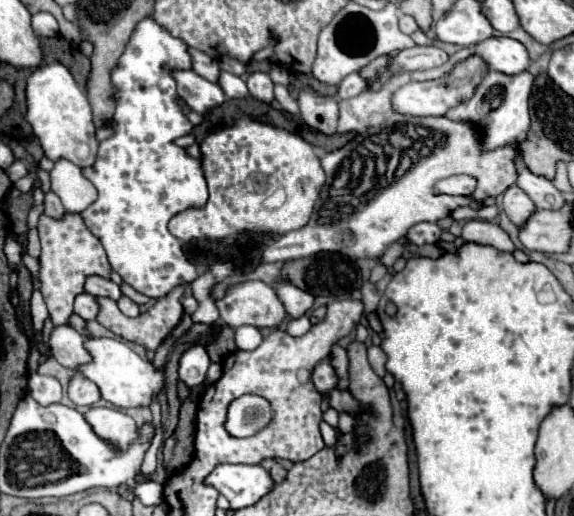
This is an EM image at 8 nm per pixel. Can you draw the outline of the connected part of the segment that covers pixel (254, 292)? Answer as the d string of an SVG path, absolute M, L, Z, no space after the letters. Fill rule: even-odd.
M246 281L226 291L218 301L220 319L230 327L278 327L286 319L286 309L274 287L262 281Z

